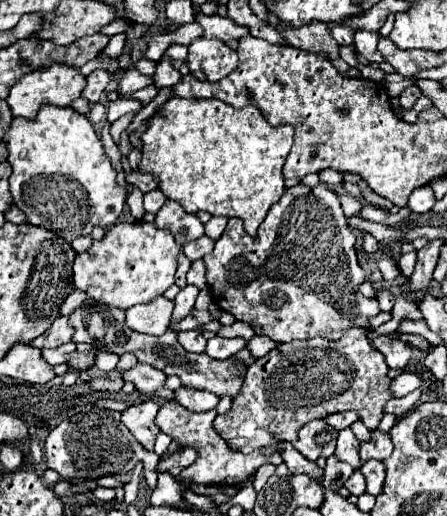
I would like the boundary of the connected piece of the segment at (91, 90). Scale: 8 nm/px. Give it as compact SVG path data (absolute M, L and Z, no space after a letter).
M101 68L93 70L93 72L87 76L87 86L85 86L85 90L83 90L83 98L87 98L91 104L99 102L101 94L105 92L105 88L107 88L109 82L111 82L111 72L101 70Z

